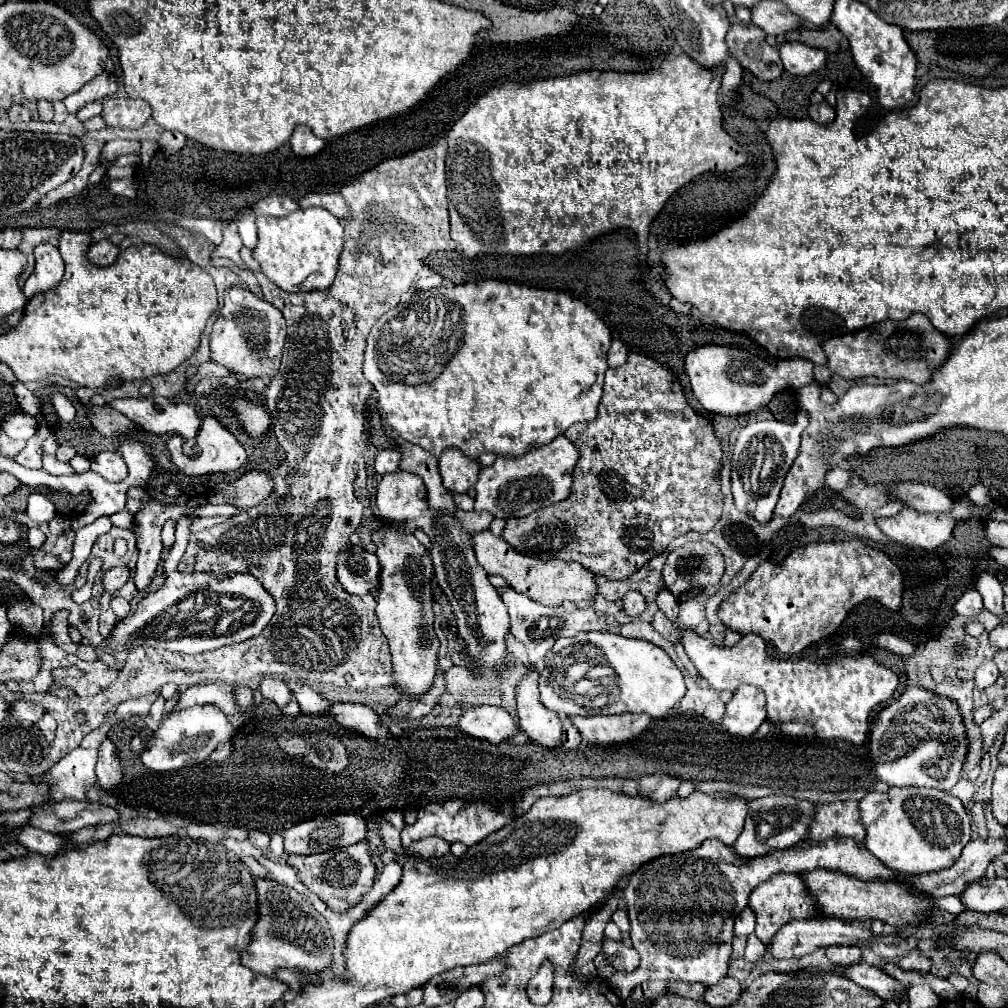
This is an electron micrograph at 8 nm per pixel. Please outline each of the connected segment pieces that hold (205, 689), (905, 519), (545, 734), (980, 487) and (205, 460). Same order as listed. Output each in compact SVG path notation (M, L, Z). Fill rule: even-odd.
M220 682L190 686L180 692L180 700L174 706L174 712L184 710L194 704L218 704L218 708L224 710L230 724L234 726L234 729L238 729L243 725L242 710L234 704L232 688L234 688L232 684L220 684Z
M962 496L960 508L956 508L956 512L952 512L948 516L926 514L926 512L918 512L914 508L902 508L896 516L878 518L878 526L894 542L900 542L900 544L906 544L912 548L934 550L950 540L956 522L974 518L968 512L970 504L972 502L966 496Z
M528 668L522 680L516 684L516 704L518 704L518 724L532 738L532 742L546 748L560 746L560 716L548 710L540 700L538 690L538 670Z
M974 484L970 490L968 490L968 498L972 498L974 500L974 504L978 504L978 502L982 502L982 504L988 504L988 500L990 500L990 496L988 496L988 488L984 486L984 484Z
M206 414L202 418L202 424L200 424L200 430L196 436L194 454L184 454L180 442L182 442L182 438L178 434L174 434L168 440L168 450L170 450L172 464L186 476L206 476L206 474L214 474L214 472L232 472L232 470L238 470L246 462L246 452L244 452L242 444L210 414Z

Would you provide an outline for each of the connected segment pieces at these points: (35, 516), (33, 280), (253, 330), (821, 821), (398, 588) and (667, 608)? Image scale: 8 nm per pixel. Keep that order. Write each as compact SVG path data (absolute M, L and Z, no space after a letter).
M32 492L30 494L30 498L28 498L28 516L34 520L34 522L38 522L38 524L42 524L42 522L48 522L48 520L52 520L52 516L54 516L56 512L54 512L54 508L52 508L52 502L48 502L42 494L38 494L38 492Z
M38 244L34 256L36 256L36 268L22 288L26 298L32 298L38 292L54 288L64 274L64 262L54 244Z
M232 286L224 294L224 306L216 314L212 326L212 350L210 362L230 370L230 376L238 382L250 378L274 378L280 368L280 356L286 338L286 324L282 312L258 298L242 286Z
M858 800L818 804L816 818L814 818L814 824L810 826L808 838L818 842L834 836L850 836L858 840L858 844L862 844L864 828L860 828Z
M380 528L372 534L378 546L380 562L380 588L376 616L384 636L390 642L394 658L394 680L400 690L408 690L410 696L428 690L436 676L438 662L438 636L434 634L434 598L432 598L432 558L428 550L410 534L394 528Z
M660 586L656 592L656 606L670 618L676 616L678 612L678 600L672 596L672 592L666 586Z

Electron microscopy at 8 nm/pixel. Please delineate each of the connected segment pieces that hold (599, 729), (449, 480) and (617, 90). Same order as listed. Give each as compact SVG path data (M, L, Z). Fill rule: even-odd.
M614 714L614 716L586 716L572 718L572 724L590 744L614 746L636 738L648 724L648 714Z
M458 448L444 450L438 458L438 468L446 490L454 490L454 492L466 492L468 488L472 488L480 474L480 464L468 458Z
M678 54L664 60L660 68L648 72L578 72L572 76L556 78L536 78L528 84L516 84L514 88L498 86L486 92L466 114L456 120L448 132L448 158L446 158L446 182L448 182L448 210L450 210L450 234L458 248L474 258L478 254L498 254L498 256L530 256L530 254L562 254L566 250L576 250L584 242L606 234L616 228L632 228L636 234L648 236L648 226L662 210L666 200L692 178L704 172L730 172L748 162L744 150L724 132L722 112L718 104L718 84L722 80L724 68L704 68L688 54Z

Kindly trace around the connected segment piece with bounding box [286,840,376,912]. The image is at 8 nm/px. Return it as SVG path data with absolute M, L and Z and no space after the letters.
M362 840L358 844L338 848L326 854L312 854L312 856L288 856L286 858L290 866L298 870L298 878L304 882L304 886L320 896L332 910L344 912L350 906L354 906L362 894L366 894L376 878L376 866L372 860L372 854L368 850L368 840Z

